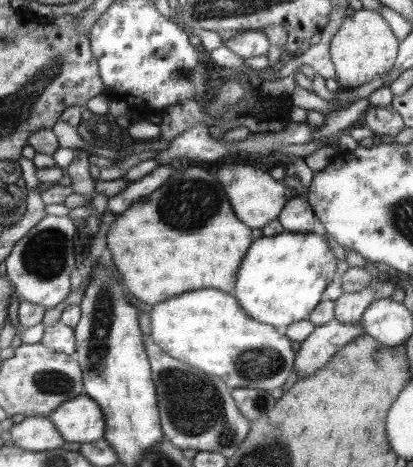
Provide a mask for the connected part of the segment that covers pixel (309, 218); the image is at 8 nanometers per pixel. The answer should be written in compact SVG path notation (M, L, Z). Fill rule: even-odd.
M304 195L289 200L278 219L286 232L314 233L316 215Z

